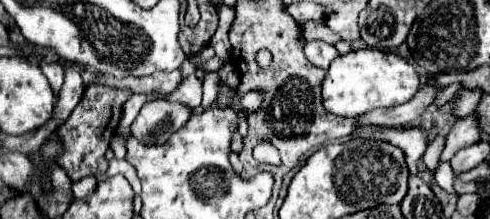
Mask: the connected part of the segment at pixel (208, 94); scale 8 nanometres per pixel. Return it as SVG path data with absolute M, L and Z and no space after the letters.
M207 74L207 76L205 76L205 82L203 82L203 102L201 102L201 106L203 106L205 110L207 110L207 106L217 98L219 84L221 84L219 74Z

